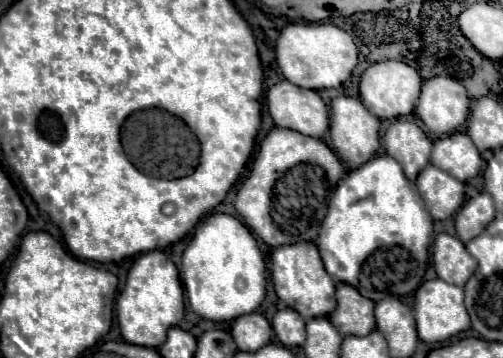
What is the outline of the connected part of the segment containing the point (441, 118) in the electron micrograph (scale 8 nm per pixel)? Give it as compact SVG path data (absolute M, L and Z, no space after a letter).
M436 76L422 84L414 112L430 132L452 134L468 118L468 104L466 88L460 82Z

